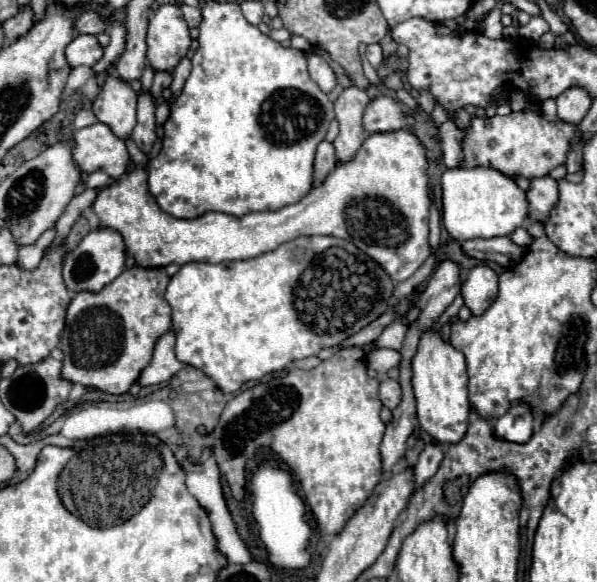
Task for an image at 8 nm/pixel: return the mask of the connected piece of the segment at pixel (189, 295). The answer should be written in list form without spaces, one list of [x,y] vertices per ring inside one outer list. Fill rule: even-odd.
[[[299,237],[299,239],[293,239],[289,243],[279,245],[275,251],[263,253],[261,257],[253,257],[253,259],[247,259],[247,261],[227,261],[227,263],[217,263],[217,265],[211,265],[211,263],[187,263],[171,277],[169,287],[165,291],[165,301],[171,305],[171,311],[173,311],[171,317],[173,317],[173,331],[175,331],[175,337],[177,337],[177,345],[175,345],[177,359],[181,363],[199,367],[225,393],[235,393],[235,391],[239,391],[241,383],[247,383],[247,381],[253,381],[253,379],[261,379],[261,377],[265,377],[269,373],[283,371],[291,361],[317,355],[321,349],[339,345],[347,337],[355,335],[365,325],[369,325],[371,321],[375,321],[377,317],[381,317],[383,313],[389,311],[389,299],[393,297],[393,289],[395,289],[395,283],[385,273],[385,269],[377,261],[373,261],[367,253],[359,251],[351,241],[343,241],[343,239],[337,239],[337,237]]]

